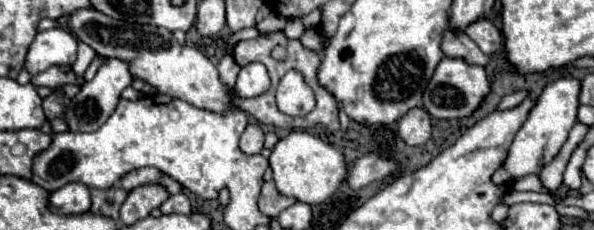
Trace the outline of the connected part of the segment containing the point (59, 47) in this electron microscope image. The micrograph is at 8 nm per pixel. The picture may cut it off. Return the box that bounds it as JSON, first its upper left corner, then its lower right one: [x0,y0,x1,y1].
[25,26,77,74]

